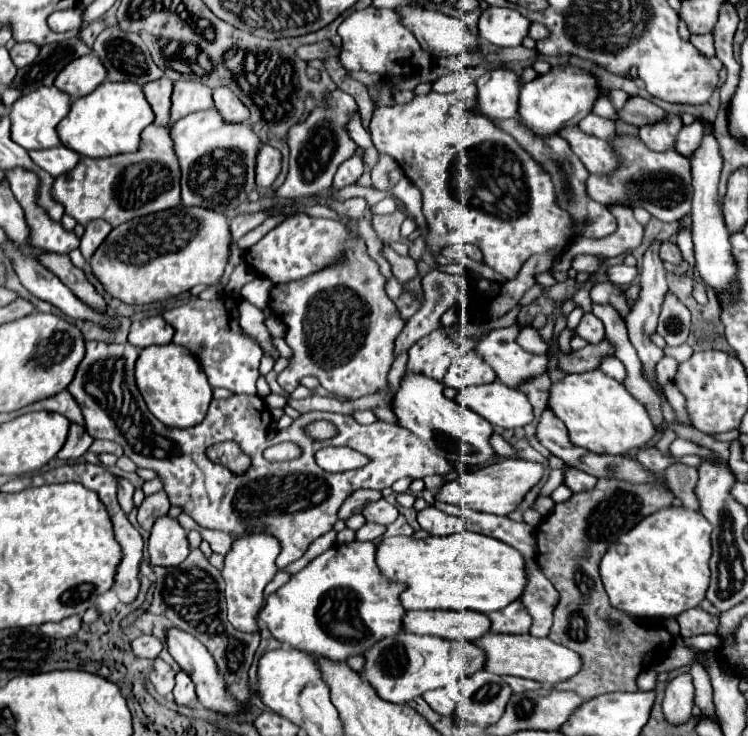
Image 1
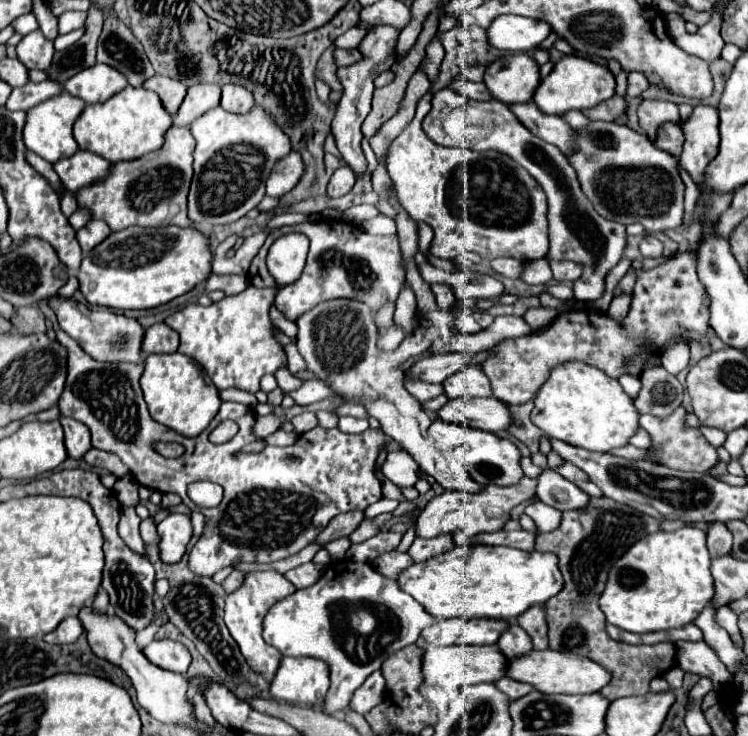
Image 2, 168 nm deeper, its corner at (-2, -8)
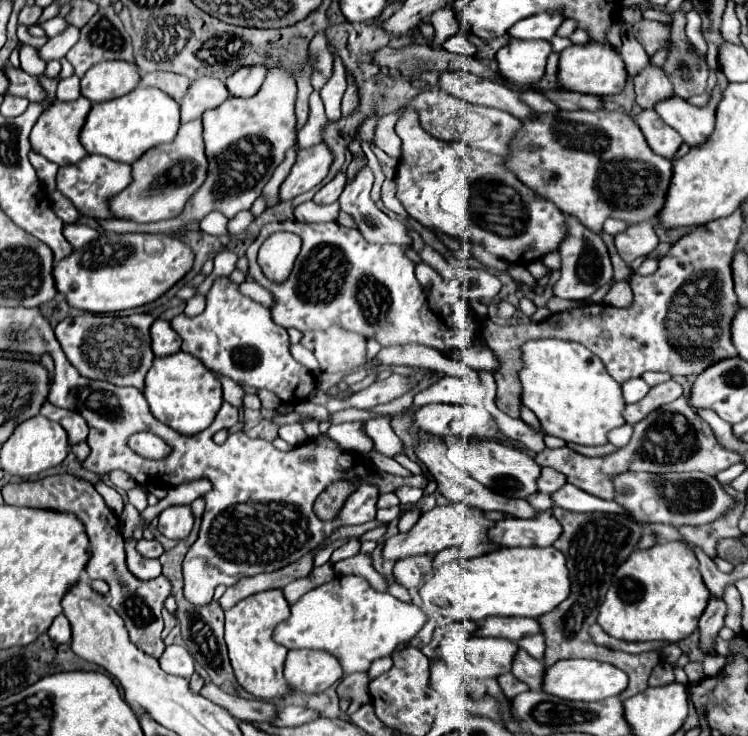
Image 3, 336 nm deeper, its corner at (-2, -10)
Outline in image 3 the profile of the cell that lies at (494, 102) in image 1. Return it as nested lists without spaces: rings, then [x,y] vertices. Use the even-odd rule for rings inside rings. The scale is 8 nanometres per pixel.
[[[509,40],[507,46],[503,46],[499,52],[497,52],[497,64],[499,64],[499,74],[517,84],[517,86],[535,86],[541,76],[545,74],[545,64],[547,64],[547,58],[551,54],[551,44],[547,40]]]

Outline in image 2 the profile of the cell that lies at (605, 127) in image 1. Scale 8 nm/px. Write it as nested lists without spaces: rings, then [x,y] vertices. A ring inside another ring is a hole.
[[[567,114],[565,122],[579,130],[579,150],[569,158],[569,162],[575,164],[583,192],[603,218],[625,226],[639,222],[647,232],[665,232],[681,226],[685,184],[681,180],[681,172],[677,168],[679,160],[675,156],[657,150],[645,134],[639,134],[627,126],[613,122],[591,122],[585,114]]]

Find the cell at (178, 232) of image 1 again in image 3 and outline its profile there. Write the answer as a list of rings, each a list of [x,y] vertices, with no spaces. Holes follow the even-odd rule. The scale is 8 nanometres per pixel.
[[[103,234],[97,240],[73,250],[69,256],[53,264],[55,290],[61,294],[69,306],[93,314],[119,312],[129,308],[139,308],[157,300],[165,294],[177,280],[181,280],[193,266],[193,252],[183,242],[183,238],[169,234]]]

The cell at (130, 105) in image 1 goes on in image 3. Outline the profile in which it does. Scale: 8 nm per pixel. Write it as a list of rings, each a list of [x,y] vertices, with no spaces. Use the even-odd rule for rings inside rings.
[[[135,88],[133,92],[107,102],[93,104],[81,130],[81,142],[89,154],[103,154],[117,162],[133,164],[149,148],[171,142],[179,130],[179,104],[159,88]]]

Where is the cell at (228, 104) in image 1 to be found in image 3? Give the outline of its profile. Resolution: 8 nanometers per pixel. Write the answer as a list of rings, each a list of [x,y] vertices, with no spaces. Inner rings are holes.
[[[243,66],[227,78],[227,88],[233,96],[253,96],[261,88],[265,74],[267,68],[263,66]]]

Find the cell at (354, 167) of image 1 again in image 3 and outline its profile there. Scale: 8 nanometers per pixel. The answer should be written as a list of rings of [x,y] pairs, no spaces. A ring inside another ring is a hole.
[[[341,172],[339,176],[335,176],[329,184],[325,184],[325,186],[315,194],[313,202],[317,202],[317,204],[333,204],[333,202],[337,202],[337,198],[341,196],[343,188],[345,188],[345,174]]]

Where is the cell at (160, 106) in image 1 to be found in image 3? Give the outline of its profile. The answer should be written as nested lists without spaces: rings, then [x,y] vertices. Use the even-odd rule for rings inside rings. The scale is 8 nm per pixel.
[[[147,72],[143,74],[141,86],[153,86],[153,88],[159,88],[163,90],[165,94],[169,94],[173,100],[181,102],[191,80],[187,76],[181,76],[181,74],[173,74],[173,72]]]

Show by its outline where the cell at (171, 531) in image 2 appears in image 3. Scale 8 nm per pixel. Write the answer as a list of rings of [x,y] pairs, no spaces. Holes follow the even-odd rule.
[[[169,506],[159,514],[159,532],[173,540],[183,540],[193,528],[191,506]]]

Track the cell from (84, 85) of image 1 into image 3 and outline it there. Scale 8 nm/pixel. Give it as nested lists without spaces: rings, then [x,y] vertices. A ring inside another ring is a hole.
[[[99,62],[81,78],[81,94],[91,102],[119,98],[139,84],[139,66],[135,62]]]

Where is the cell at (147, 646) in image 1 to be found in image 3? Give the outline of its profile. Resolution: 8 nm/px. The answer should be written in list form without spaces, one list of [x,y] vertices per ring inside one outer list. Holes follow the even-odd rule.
[[[167,646],[159,662],[167,674],[175,674],[183,678],[191,678],[193,674],[193,658],[185,646]]]

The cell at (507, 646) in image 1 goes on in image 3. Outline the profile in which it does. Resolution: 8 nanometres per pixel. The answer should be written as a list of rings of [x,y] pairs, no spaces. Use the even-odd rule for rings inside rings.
[[[559,660],[551,668],[545,670],[543,690],[559,696],[563,700],[581,700],[581,702],[597,702],[611,696],[619,696],[627,688],[627,674],[615,668],[613,664],[597,662],[597,660]]]

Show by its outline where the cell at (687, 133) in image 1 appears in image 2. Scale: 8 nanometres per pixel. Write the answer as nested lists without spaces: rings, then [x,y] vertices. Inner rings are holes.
[[[665,124],[659,130],[655,146],[669,152],[669,154],[673,154],[673,156],[679,156],[681,148],[683,148],[683,130],[681,130],[681,126],[679,124]]]

